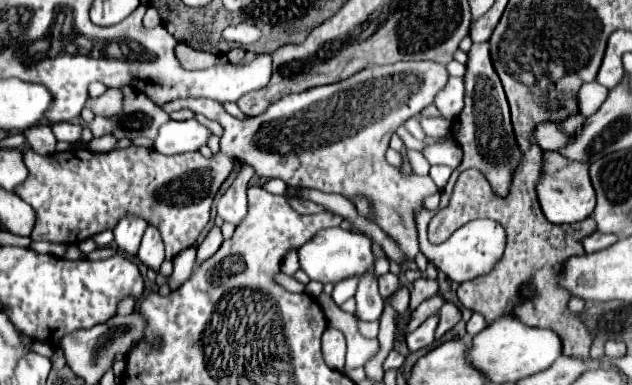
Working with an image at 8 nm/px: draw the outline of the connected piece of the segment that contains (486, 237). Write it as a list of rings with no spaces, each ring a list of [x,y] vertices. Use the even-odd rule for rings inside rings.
[[[422,208],[416,216],[416,224],[418,224],[418,236],[420,236],[420,252],[434,264],[438,266],[442,272],[448,274],[450,280],[454,282],[466,282],[472,280],[480,274],[486,274],[488,270],[492,270],[492,266],[500,260],[503,255],[506,245],[506,238],[504,238],[504,228],[500,224],[496,224],[490,219],[477,219],[476,221],[469,222],[463,227],[454,232],[447,241],[442,244],[432,244],[426,236],[426,228],[428,222],[432,220],[436,212]],[[456,244],[464,244],[464,246],[456,246]]]

